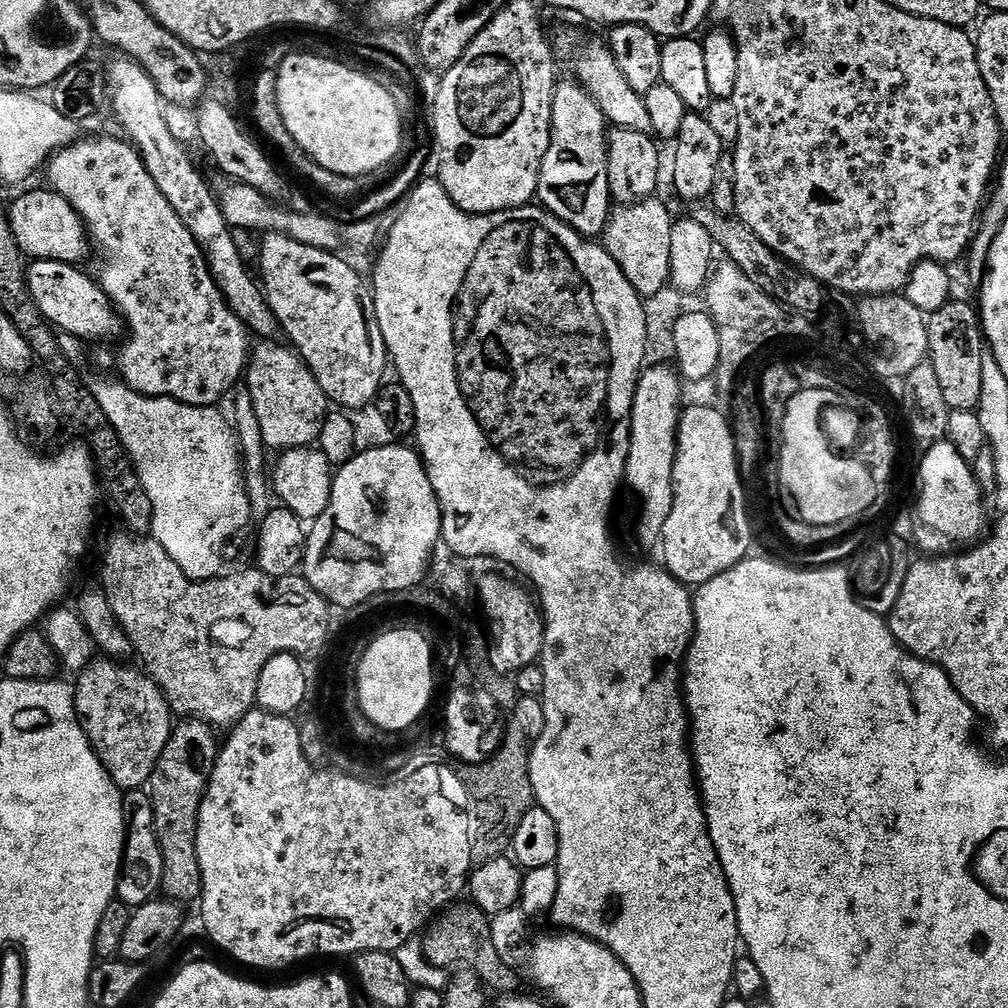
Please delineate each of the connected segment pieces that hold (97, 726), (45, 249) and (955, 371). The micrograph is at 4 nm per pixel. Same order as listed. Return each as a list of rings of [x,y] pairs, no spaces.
[[[92,658],[85,666],[84,670],[75,677],[74,691],[76,693],[76,716],[80,719],[82,730],[86,734],[86,738],[92,743],[92,749],[98,753],[102,766],[110,774],[110,778],[115,782],[116,787],[121,790],[140,790],[151,781],[154,770],[158,766],[158,758],[162,758],[162,750],[166,750],[166,742],[172,737],[174,727],[174,713],[170,705],[168,705],[168,697],[164,695],[164,691],[153,682],[151,676],[139,667],[131,668],[130,663],[121,662],[119,659],[109,658]]]
[[[41,186],[37,192],[24,192],[7,209],[10,230],[14,241],[29,261],[57,260],[79,265],[80,259],[90,252],[90,237],[84,226],[84,219],[77,214],[74,206],[58,193]]]
[[[953,298],[942,310],[931,313],[927,317],[929,330],[929,350],[927,359],[934,366],[934,374],[938,374],[938,382],[942,386],[942,395],[946,397],[946,406],[953,412],[966,410],[975,412],[980,407],[982,398],[982,362],[986,355],[986,341],[980,326],[980,318],[975,307],[972,308],[964,300]]]

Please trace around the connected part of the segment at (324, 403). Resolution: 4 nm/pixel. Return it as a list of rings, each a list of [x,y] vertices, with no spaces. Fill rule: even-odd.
[[[264,340],[257,343],[260,344],[257,347],[256,345],[253,347],[244,375],[246,391],[252,398],[263,440],[269,449],[276,448],[278,452],[284,452],[290,448],[311,447],[318,442],[326,415],[330,410],[330,401],[299,353],[287,345],[284,347],[276,342],[278,341]]]

